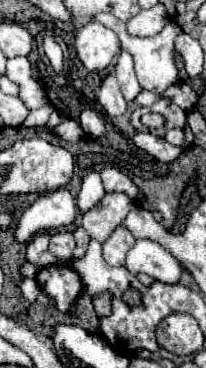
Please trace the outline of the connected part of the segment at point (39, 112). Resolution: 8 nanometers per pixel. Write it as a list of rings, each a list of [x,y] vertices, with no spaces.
[[[44,105],[44,107],[36,109],[36,111],[32,111],[28,115],[28,119],[24,121],[24,127],[44,127],[48,117],[50,117],[50,113],[52,113],[52,105]]]

